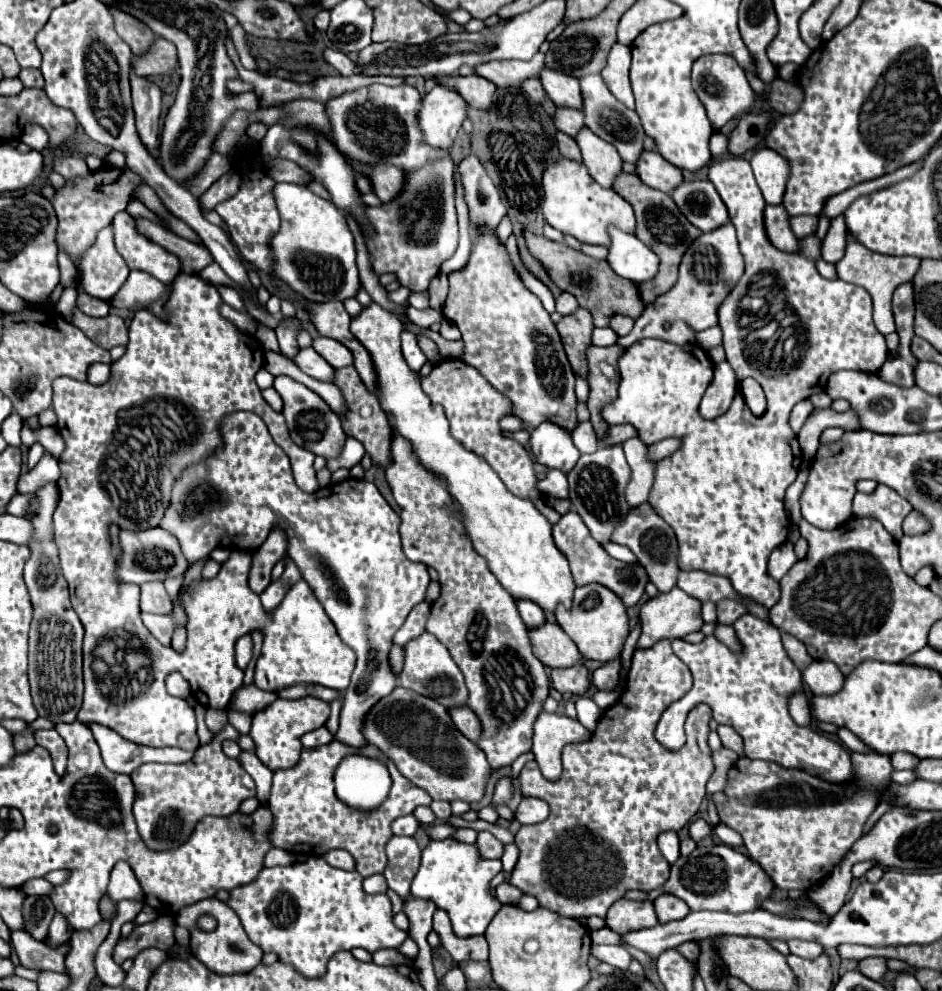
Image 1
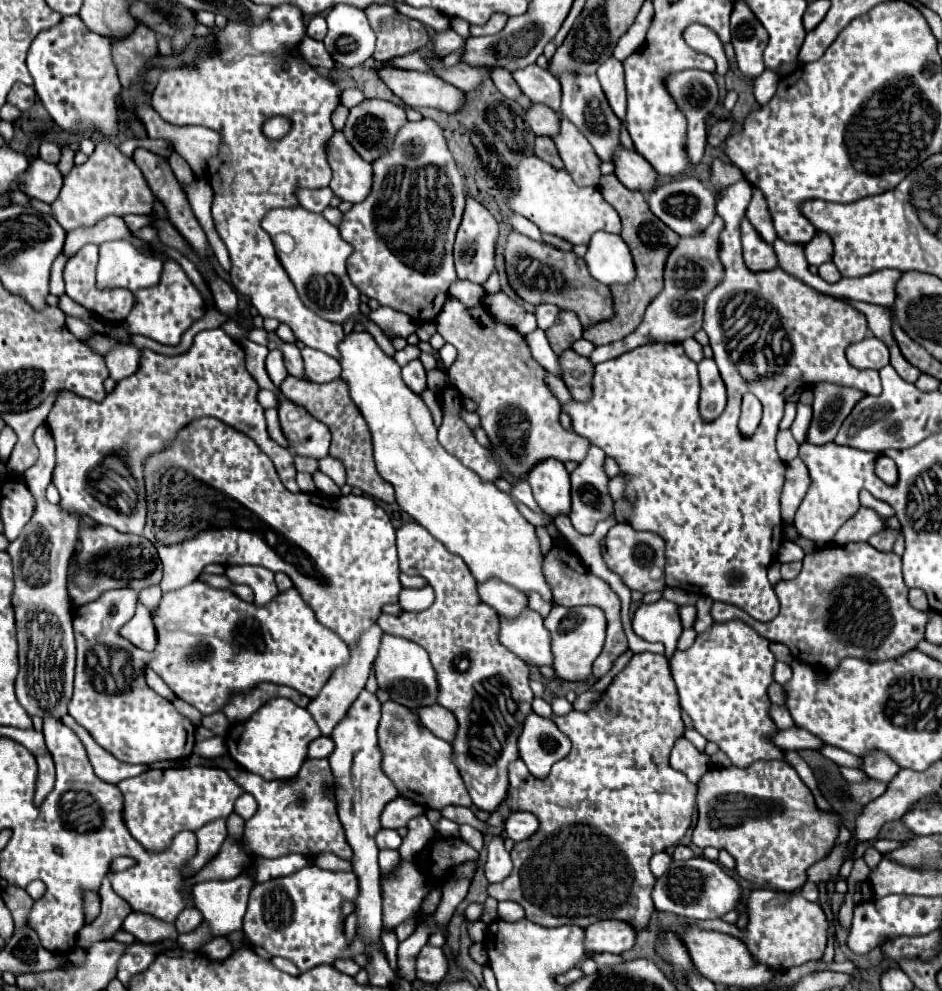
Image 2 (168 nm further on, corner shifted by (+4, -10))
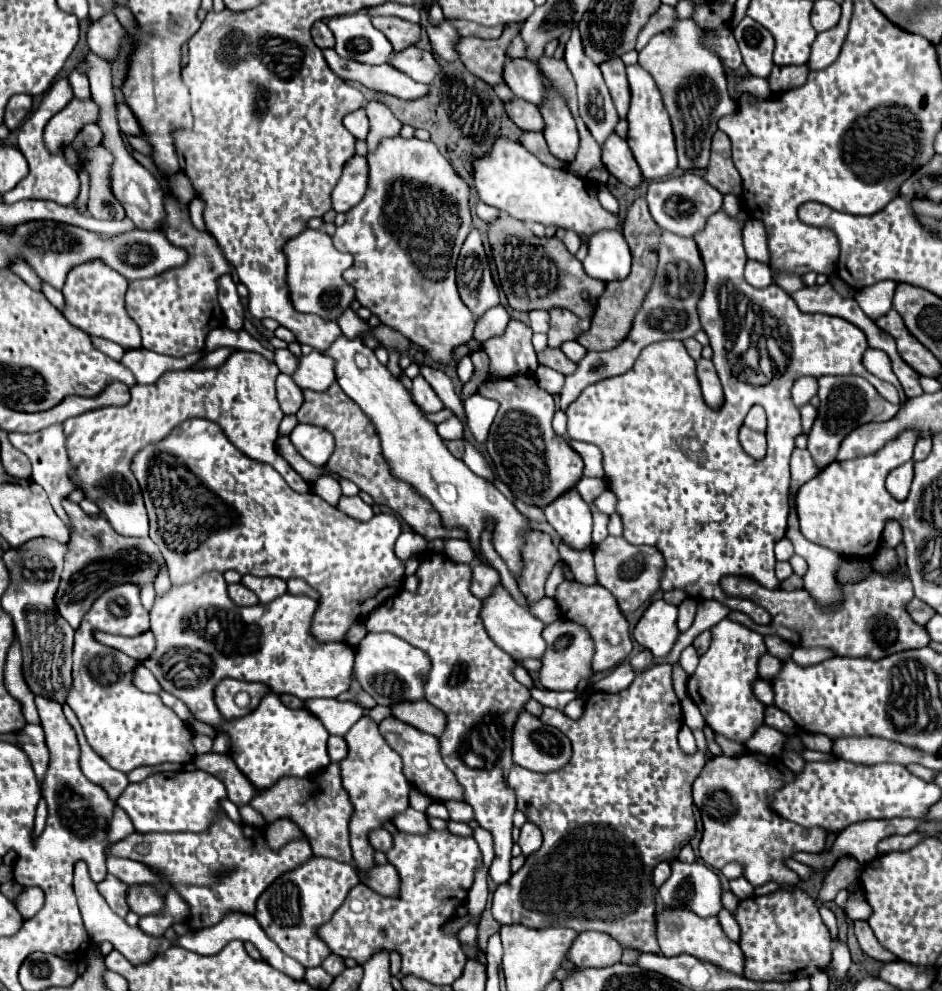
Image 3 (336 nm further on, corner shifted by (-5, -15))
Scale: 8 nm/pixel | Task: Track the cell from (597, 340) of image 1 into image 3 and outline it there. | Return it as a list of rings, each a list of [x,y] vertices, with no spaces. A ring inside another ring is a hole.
[[[569,342],[569,344],[563,344],[561,346],[561,350],[563,350],[563,354],[567,356],[567,358],[571,358],[573,362],[579,362],[579,360],[583,360],[585,358],[585,354],[587,354],[587,350],[579,344],[579,342]]]

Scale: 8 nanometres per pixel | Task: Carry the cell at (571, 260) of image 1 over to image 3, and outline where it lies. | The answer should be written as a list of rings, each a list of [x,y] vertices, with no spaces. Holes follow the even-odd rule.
[[[501,212],[501,216],[489,226],[489,240],[493,246],[493,258],[499,270],[499,280],[501,286],[507,294],[509,306],[515,310],[551,310],[551,308],[567,308],[573,314],[577,314],[579,318],[593,318],[595,312],[595,304],[601,298],[601,294],[605,292],[605,282],[589,278],[583,270],[583,264],[565,248],[563,242],[559,242],[557,238],[537,238],[529,226],[525,226],[521,220],[515,220],[511,216],[507,216],[505,212]],[[583,292],[589,294],[589,298],[583,298]]]

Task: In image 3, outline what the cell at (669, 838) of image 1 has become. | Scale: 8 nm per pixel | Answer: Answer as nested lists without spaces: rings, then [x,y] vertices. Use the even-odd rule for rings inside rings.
[[[659,862],[653,870],[653,884],[659,888],[669,876],[671,876],[671,864],[669,862]]]

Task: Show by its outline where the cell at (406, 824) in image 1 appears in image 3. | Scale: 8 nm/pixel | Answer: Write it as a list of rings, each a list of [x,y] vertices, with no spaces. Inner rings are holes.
[[[385,828],[373,830],[373,832],[369,834],[369,840],[371,840],[371,844],[373,844],[375,850],[389,852],[389,850],[393,848],[393,836],[391,836],[391,832],[387,832]]]

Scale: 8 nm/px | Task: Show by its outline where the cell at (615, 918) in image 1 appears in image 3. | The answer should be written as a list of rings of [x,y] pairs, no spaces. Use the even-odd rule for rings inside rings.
[[[581,932],[573,942],[569,960],[579,968],[605,968],[621,962],[623,946],[605,932]]]

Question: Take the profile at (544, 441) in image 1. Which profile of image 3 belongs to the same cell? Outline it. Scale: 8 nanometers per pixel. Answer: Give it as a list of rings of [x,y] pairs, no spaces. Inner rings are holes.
[[[569,488],[551,504],[547,504],[545,516],[547,522],[559,532],[563,542],[571,548],[581,550],[591,546],[591,510],[577,488]]]

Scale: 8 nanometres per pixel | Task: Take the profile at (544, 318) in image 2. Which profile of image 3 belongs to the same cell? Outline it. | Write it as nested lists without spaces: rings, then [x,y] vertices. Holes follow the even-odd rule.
[[[531,310],[529,312],[529,326],[533,332],[549,332],[549,312],[547,310]]]

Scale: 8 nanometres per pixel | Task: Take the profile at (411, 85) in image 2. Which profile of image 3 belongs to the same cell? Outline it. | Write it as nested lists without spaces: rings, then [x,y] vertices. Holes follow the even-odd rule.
[[[325,48],[323,56],[329,64],[329,68],[343,80],[357,80],[365,84],[371,90],[393,94],[401,100],[417,100],[429,94],[429,84],[419,84],[405,72],[397,72],[391,64],[381,66],[369,66],[369,64],[357,64],[355,60],[345,60],[337,56],[333,48]]]

